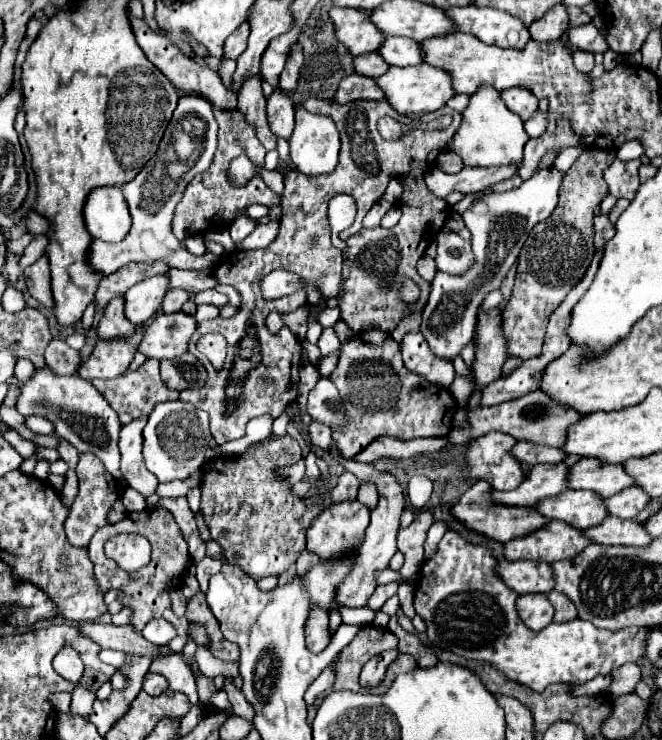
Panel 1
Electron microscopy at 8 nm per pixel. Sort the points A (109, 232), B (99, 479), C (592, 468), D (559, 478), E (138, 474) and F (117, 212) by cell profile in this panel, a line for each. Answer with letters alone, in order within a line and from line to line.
A F
B
C
D
E

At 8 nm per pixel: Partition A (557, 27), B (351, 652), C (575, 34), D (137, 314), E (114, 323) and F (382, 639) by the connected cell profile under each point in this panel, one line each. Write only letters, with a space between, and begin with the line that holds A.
A
B F
C
D
E

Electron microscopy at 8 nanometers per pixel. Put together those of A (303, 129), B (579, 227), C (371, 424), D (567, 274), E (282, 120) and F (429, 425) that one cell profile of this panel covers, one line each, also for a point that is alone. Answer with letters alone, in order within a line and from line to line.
A
B D
C F
E

